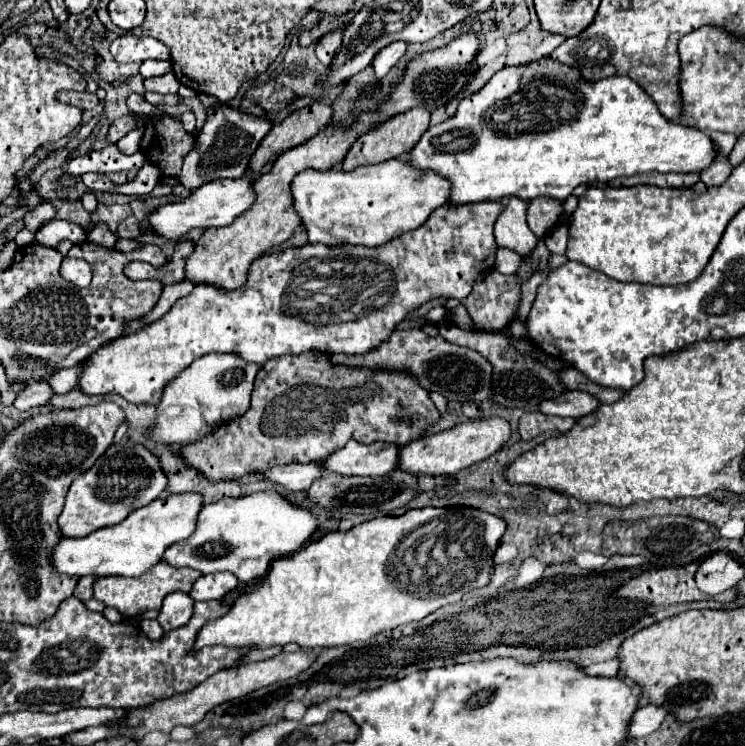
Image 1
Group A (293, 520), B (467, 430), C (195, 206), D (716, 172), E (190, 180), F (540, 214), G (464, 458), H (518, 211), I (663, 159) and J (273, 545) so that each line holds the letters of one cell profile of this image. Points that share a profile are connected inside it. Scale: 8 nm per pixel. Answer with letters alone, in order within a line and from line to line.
A J
B G
C
D
E
F
H
I

